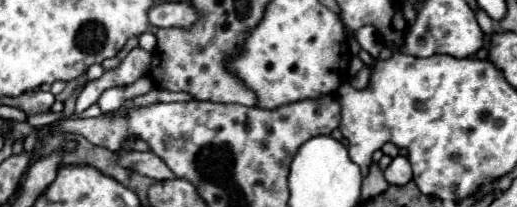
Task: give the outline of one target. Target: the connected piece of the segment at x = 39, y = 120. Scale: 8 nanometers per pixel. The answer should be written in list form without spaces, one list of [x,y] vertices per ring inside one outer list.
[[[45,114],[45,116],[31,116],[27,122],[31,124],[31,126],[49,126],[51,122],[57,122],[57,120],[61,120],[61,118],[65,118],[63,114]]]

